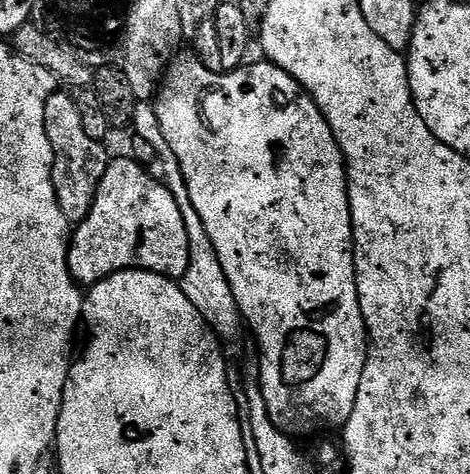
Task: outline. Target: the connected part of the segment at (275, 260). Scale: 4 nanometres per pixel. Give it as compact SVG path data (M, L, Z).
M179 54L174 57L166 69L161 85L156 93L154 113L160 118L159 130L164 134L164 142L170 147L169 155L174 156L182 176L186 179L186 196L198 215L201 231L214 247L213 259L222 267L221 275L232 286L232 294L242 313L245 327L250 327L252 335L258 339L256 349L260 355L261 385L264 402L272 422L291 438L310 436L313 432L326 432L329 428L341 430L345 428L348 418L352 418L352 406L356 406L356 390L360 390L360 378L366 365L366 323L358 301L356 286L356 270L354 269L354 231L352 230L352 214L350 213L350 195L346 178L346 160L342 156L340 146L324 118L324 114L316 106L316 102L306 93L284 70L274 64L247 63L233 70L213 72L203 66L194 54Z

